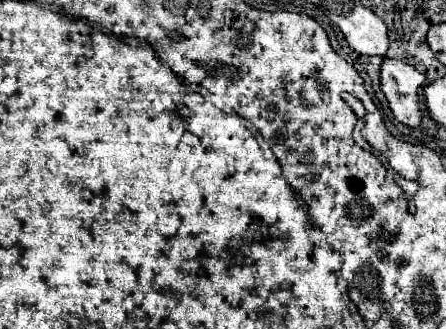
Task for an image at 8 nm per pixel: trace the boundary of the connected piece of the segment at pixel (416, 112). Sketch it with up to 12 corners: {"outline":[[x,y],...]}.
{"outline":[[386,59],[382,91],[394,117],[410,127],[422,121],[418,87],[426,77]]}

